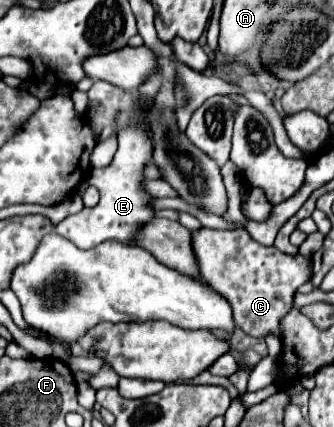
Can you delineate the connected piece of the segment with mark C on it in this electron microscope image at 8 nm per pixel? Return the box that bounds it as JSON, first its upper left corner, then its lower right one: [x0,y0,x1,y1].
[192,227,312,337]

